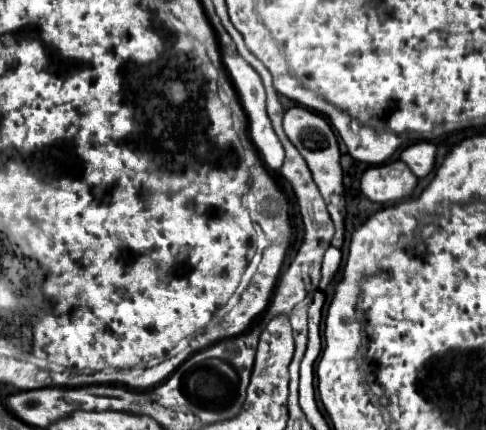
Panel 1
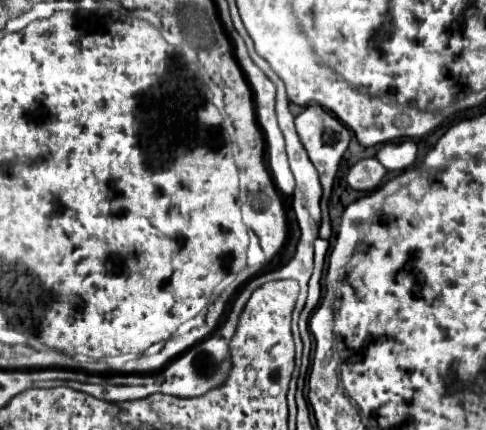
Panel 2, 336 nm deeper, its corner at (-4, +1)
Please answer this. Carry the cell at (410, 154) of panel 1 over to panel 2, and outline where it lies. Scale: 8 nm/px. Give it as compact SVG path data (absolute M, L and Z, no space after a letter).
M398 141L398 143L386 143L378 151L378 161L388 169L388 171L406 171L414 167L418 155L418 147L414 141Z

